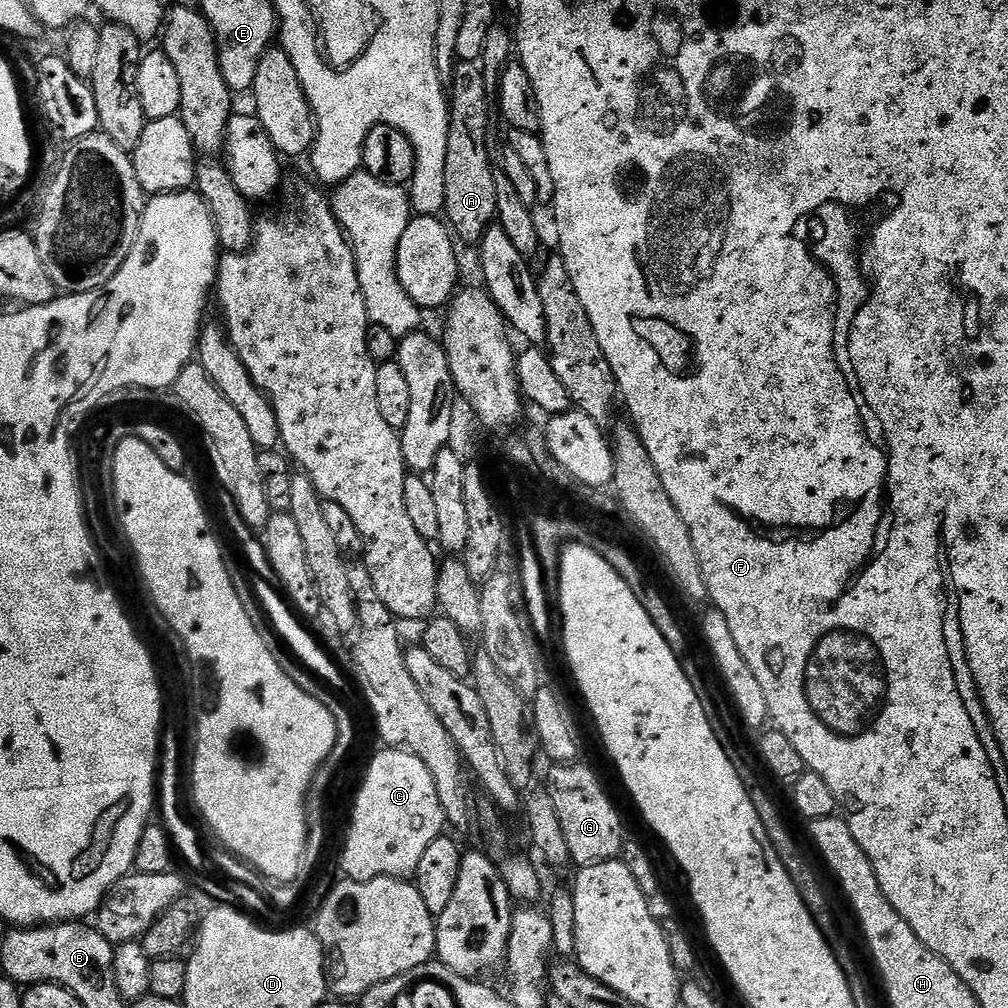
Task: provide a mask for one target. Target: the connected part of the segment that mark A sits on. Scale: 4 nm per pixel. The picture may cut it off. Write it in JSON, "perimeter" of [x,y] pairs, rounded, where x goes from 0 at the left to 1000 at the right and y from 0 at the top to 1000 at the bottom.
{"perimeter":[[[466,60],[455,61],[446,80],[444,108],[446,133],[442,141],[442,200],[439,213],[447,229],[461,243],[467,244],[475,243],[484,226],[490,222],[494,204],[494,196],[490,196],[490,173],[488,172],[490,160],[484,156],[484,95],[486,95],[486,88],[482,85],[479,66]]]}

